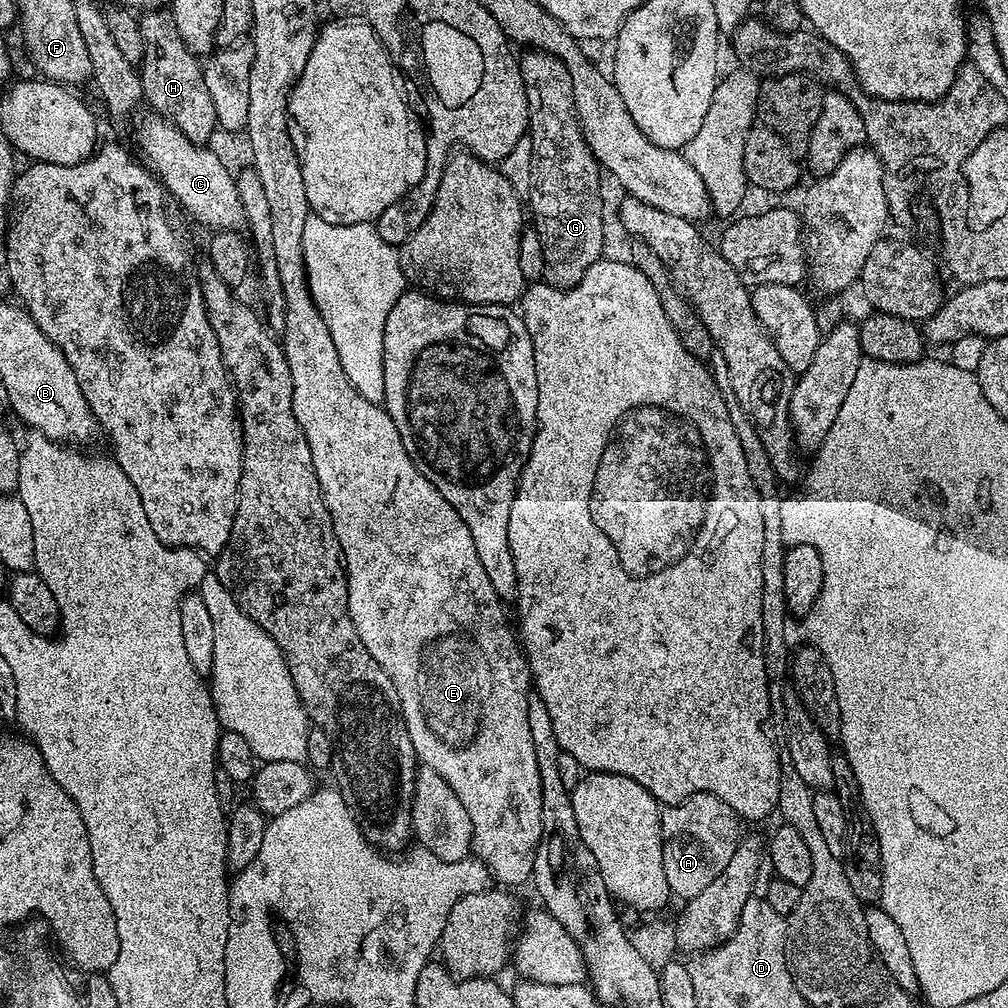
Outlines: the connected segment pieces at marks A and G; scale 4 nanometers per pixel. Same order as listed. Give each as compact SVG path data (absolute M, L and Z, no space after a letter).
M699 792L680 804L673 804L661 811L662 818L662 870L666 870L668 891L680 902L694 899L734 858L734 850L742 839L742 821L736 811L722 798Z
M528 50L525 56L519 57L520 73L522 74L522 82L526 86L526 102L528 103L528 130L527 135L532 138L532 190L530 199L532 199L532 208L530 204L530 216L534 221L536 233L540 235L542 242L542 254L544 255L544 280L553 284L555 288L575 288L579 284L582 274L586 274L586 270L596 260L601 259L605 255L604 252L604 200L600 197L600 176L602 177L602 169L600 163L594 158L594 154L590 150L590 146L586 142L584 132L580 128L580 120L576 116L576 103L574 102L574 90L572 89L572 79L566 70L566 66L557 58L551 56L550 53L543 50Z

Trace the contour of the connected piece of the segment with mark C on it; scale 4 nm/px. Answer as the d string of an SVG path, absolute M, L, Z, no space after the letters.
M148 110L145 113L140 121L135 121L136 144L151 171L164 185L167 195L174 200L176 196L177 202L208 230L239 229L246 219L234 172L220 161L218 153L211 152L211 147L190 142L186 134L156 112Z

